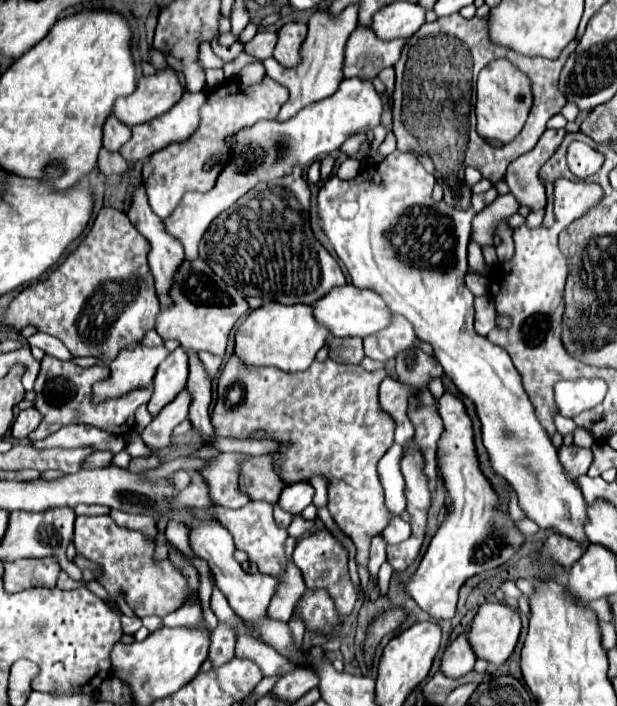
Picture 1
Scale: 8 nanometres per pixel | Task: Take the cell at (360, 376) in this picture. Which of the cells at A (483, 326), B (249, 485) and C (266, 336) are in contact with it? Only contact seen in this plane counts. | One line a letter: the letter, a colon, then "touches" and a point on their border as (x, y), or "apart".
A: apart
B: touches (275, 470)
C: touches (272, 366)

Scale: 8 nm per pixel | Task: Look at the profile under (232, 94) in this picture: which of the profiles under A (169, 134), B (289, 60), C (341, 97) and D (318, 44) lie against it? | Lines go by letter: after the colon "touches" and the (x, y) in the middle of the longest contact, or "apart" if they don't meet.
A: touches (191, 134)
B: apart
C: touches (222, 169)
D: touches (285, 89)

